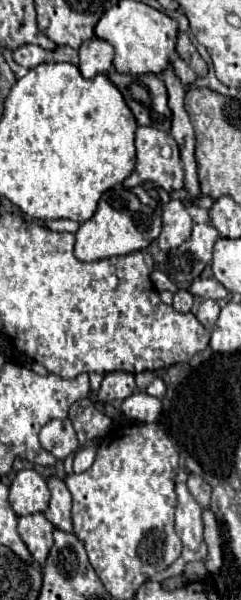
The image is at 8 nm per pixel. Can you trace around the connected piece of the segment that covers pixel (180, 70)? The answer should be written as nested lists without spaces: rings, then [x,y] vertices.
[[[178,56],[172,60],[172,66],[174,66],[174,72],[180,76],[180,80],[184,82],[184,84],[192,84],[198,76],[196,76],[196,72],[186,64],[186,62],[182,62]]]

